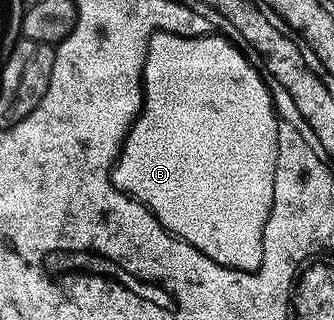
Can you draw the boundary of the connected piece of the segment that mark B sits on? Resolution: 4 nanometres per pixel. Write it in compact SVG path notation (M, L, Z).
M156 31L150 37L148 50L144 53L144 104L138 109L136 120L130 124L128 136L120 147L120 156L112 166L112 183L124 195L136 199L148 209L154 218L176 238L194 245L198 253L206 253L210 261L235 271L256 271L262 265L264 230L274 205L274 173L278 165L278 145L281 120L276 114L272 94L262 76L252 68L252 62L227 39L216 33L208 35L180 35L176 31Z

